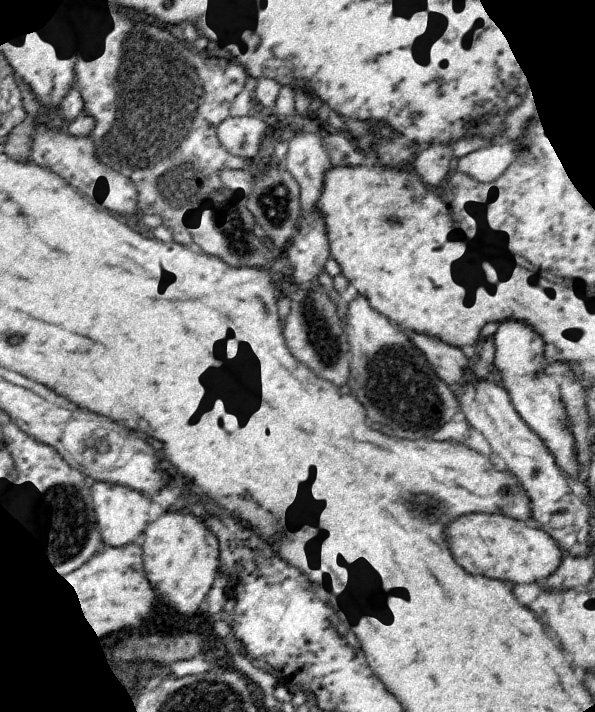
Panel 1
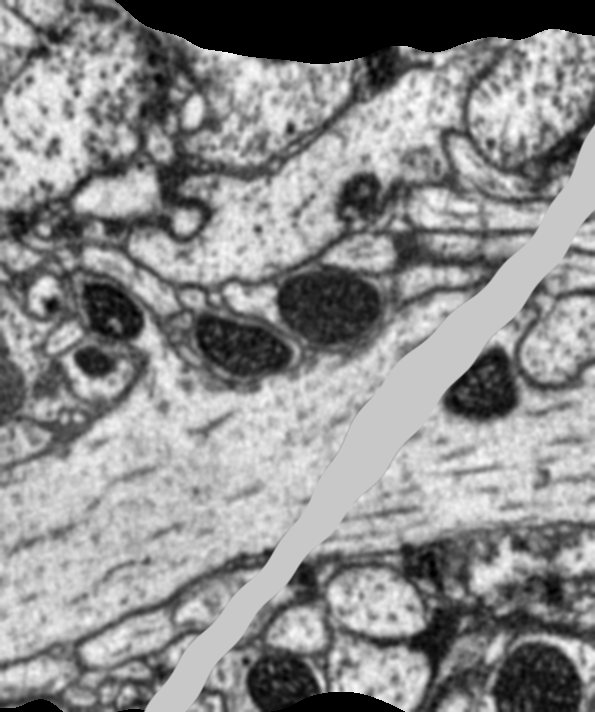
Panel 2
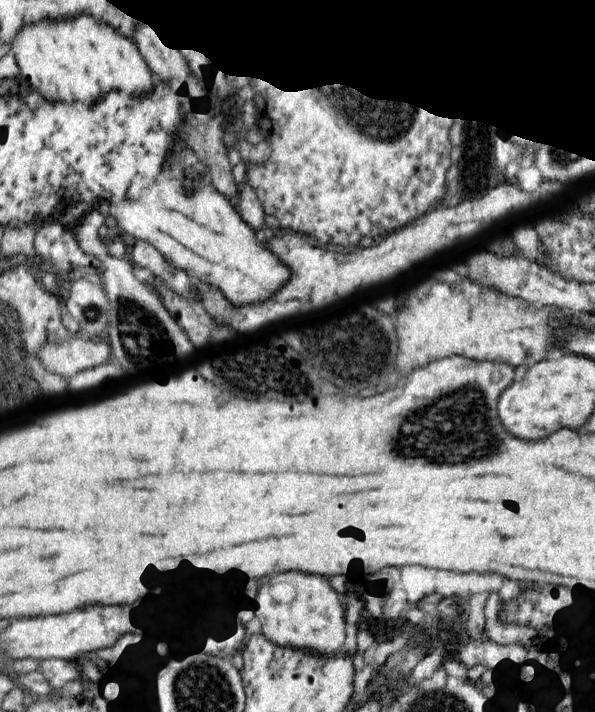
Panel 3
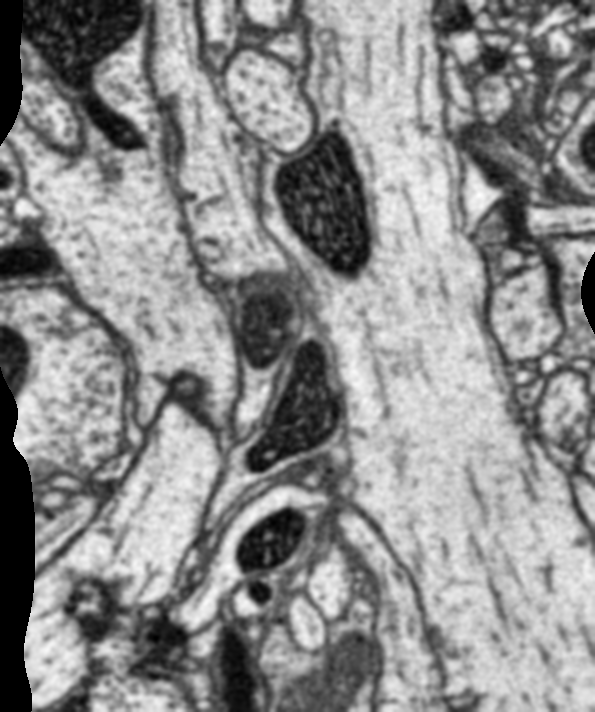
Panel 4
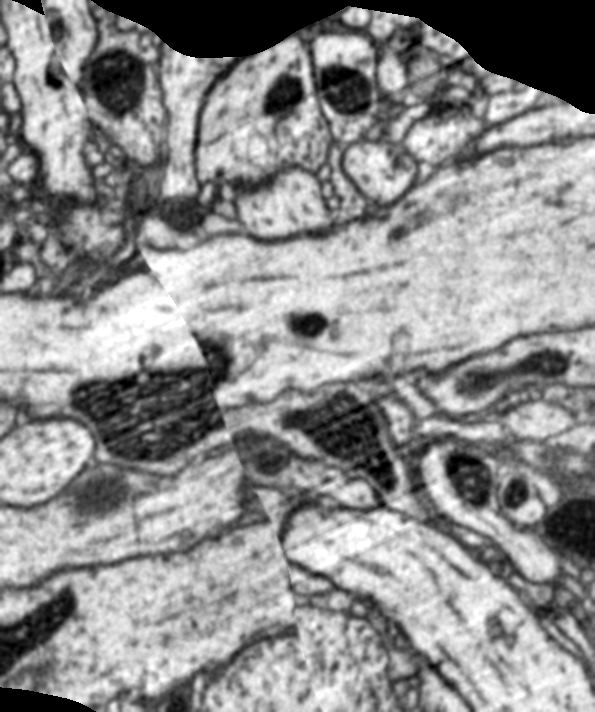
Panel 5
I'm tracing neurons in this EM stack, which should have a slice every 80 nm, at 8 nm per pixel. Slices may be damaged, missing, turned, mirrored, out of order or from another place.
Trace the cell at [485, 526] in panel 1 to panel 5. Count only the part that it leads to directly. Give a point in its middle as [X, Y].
[32, 464]

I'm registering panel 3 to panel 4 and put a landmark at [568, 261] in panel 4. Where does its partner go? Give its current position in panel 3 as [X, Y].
[335, 657]

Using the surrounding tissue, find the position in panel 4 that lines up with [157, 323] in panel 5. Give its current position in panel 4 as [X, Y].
[418, 198]

